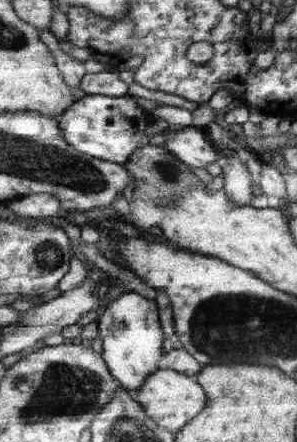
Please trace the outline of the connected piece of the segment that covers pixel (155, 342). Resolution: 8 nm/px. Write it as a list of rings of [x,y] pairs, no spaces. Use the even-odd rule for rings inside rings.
[[[126,292],[110,303],[97,320],[103,342],[102,353],[112,375],[121,387],[130,392],[142,389],[146,378],[162,367],[165,354],[162,343],[166,335],[157,301],[140,293]]]

